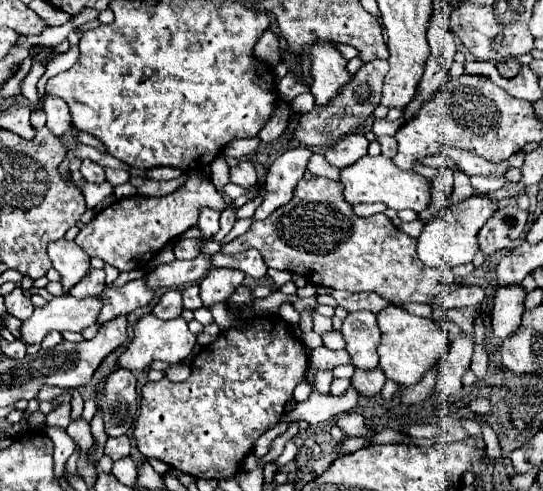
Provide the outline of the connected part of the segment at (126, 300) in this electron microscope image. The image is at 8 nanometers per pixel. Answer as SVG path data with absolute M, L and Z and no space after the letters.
M138 278L128 282L124 288L120 290L110 290L106 288L102 292L102 296L106 296L106 302L98 314L98 322L108 322L114 316L124 316L134 312L136 308L146 306L152 298L154 298L156 290L146 288L146 278Z

